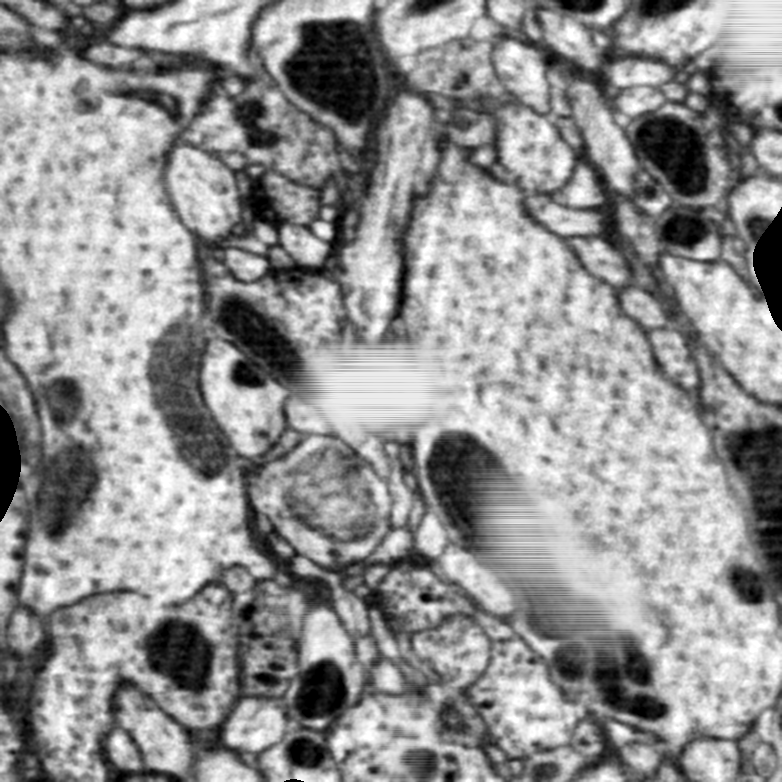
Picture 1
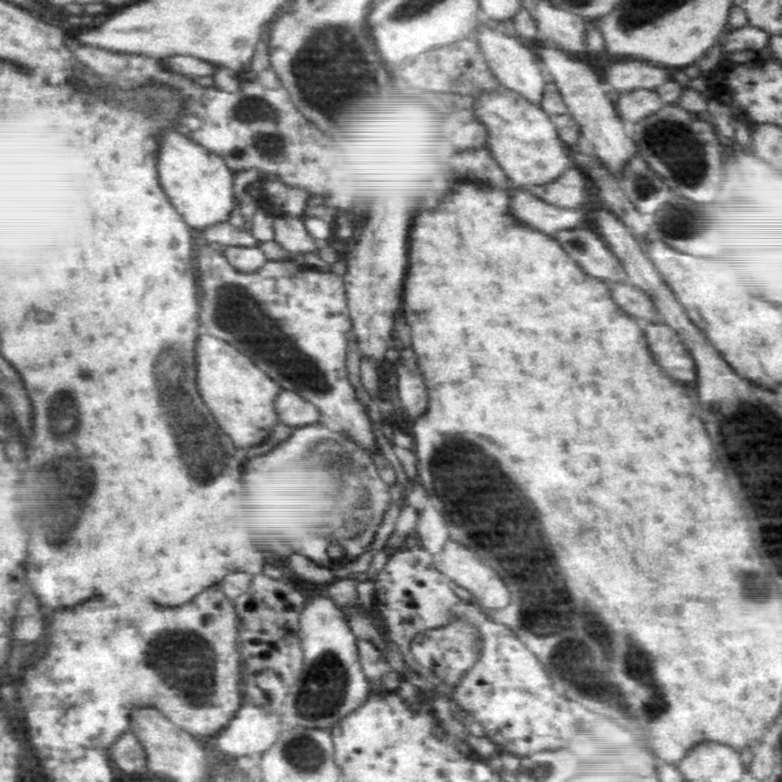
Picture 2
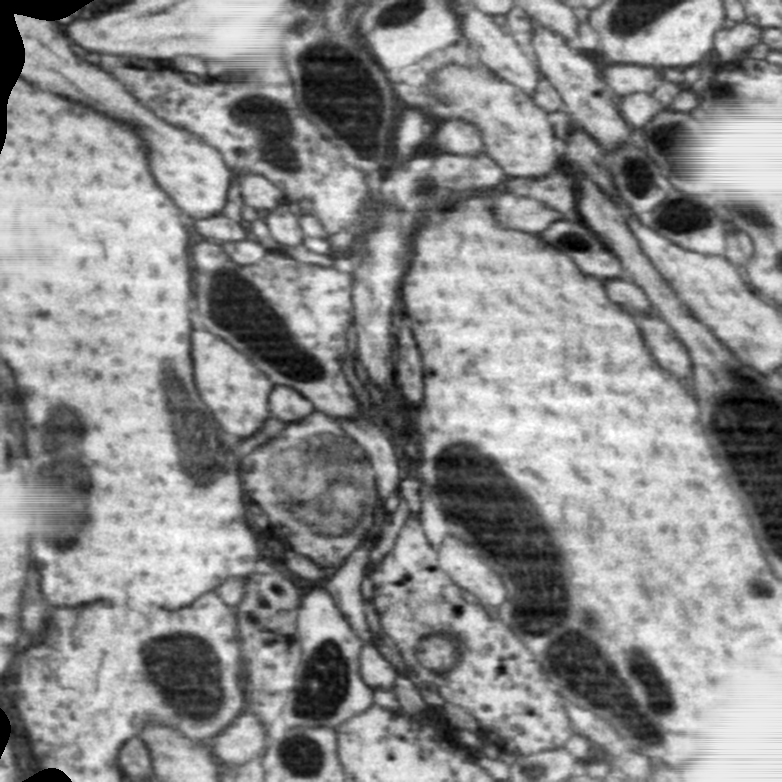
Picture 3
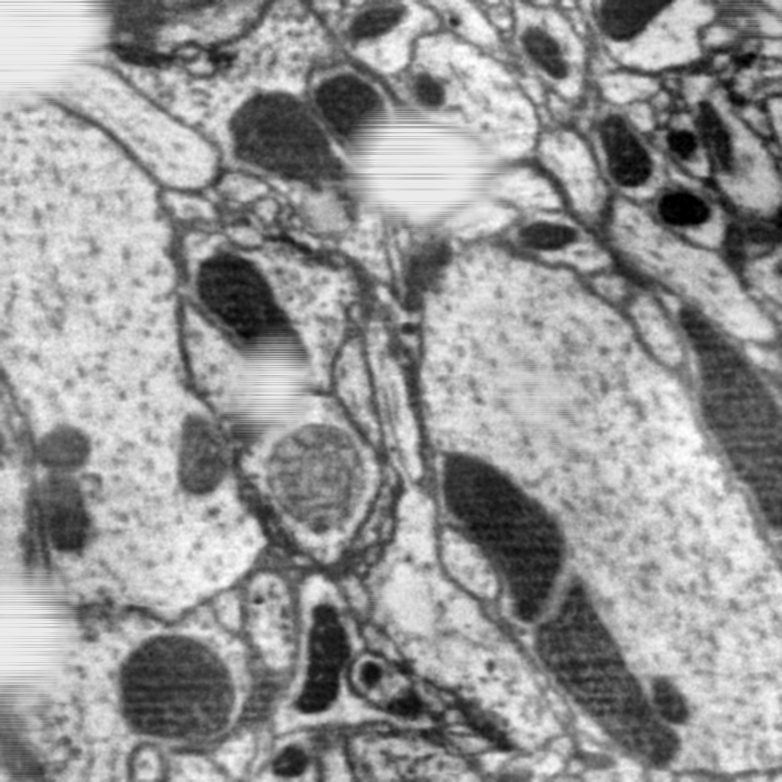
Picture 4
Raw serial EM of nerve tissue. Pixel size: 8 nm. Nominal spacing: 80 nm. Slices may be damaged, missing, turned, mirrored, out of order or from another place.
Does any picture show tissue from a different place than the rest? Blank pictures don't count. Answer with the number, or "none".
none

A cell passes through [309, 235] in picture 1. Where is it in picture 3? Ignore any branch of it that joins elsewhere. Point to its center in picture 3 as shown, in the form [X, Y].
[284, 227]

